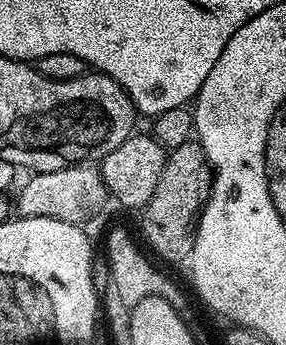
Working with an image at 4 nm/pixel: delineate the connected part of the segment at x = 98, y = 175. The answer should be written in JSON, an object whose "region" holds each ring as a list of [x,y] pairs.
{"region":[[[89,162],[75,163],[55,171],[40,171],[31,174],[29,178],[18,191],[18,207],[16,203],[17,214],[24,219],[52,217],[56,221],[86,225],[86,222],[96,218],[101,213],[102,206],[108,203],[102,172]]]}

